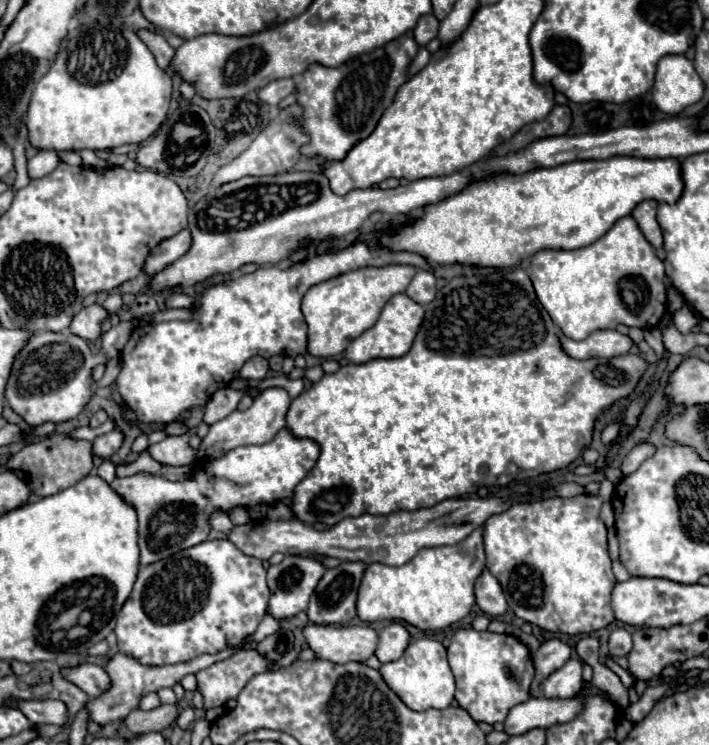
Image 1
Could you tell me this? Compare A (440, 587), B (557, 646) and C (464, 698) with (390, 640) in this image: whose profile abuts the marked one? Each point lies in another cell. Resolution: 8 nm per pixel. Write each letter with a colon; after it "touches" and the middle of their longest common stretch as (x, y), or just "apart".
A: touches (395, 620)
B: apart
C: apart

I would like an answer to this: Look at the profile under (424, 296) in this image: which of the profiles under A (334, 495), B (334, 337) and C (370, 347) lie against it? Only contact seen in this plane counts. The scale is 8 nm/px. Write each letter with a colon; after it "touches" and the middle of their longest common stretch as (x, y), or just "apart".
A: touches (433, 299)
B: touches (411, 281)
C: touches (413, 300)

